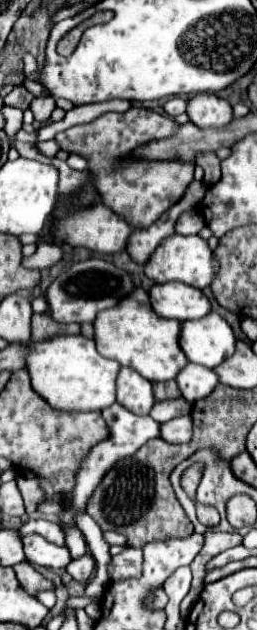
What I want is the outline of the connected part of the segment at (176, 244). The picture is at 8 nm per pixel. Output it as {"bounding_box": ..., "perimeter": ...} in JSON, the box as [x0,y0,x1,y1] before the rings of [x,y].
{"bounding_box":[144,235,218,289],"perimeter":[[[170,235],[164,243],[160,243],[160,247],[152,253],[152,259],[148,259],[148,265],[144,265],[144,273],[148,279],[152,279],[154,283],[166,283],[166,281],[182,281],[186,285],[204,289],[212,283],[214,273],[218,271],[216,267],[218,263],[214,261],[214,253],[210,251],[208,243],[198,237],[184,237],[184,235]]]}

